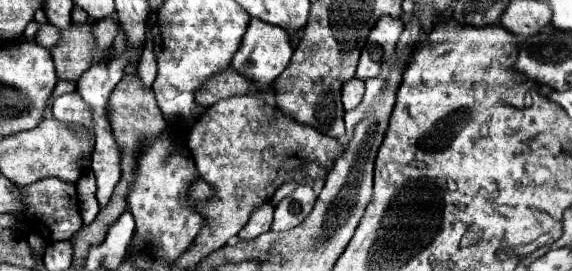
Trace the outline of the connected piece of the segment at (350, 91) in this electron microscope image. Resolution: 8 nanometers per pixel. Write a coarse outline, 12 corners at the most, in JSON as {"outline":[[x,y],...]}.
{"outline":[[350,79],[342,87],[344,111],[360,105],[364,81]]}

